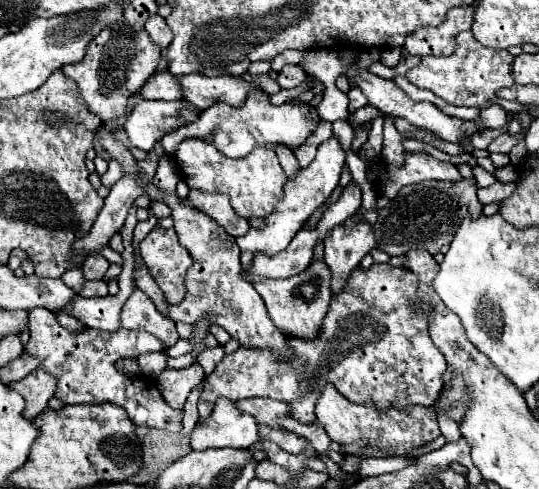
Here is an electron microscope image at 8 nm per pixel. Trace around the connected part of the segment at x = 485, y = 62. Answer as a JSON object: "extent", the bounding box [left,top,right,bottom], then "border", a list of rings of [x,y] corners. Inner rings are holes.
{"extent":[406,30,516,110],"border":[[[470,30],[458,32],[454,36],[454,42],[456,48],[450,56],[422,56],[418,66],[406,72],[406,78],[418,88],[432,90],[436,96],[440,96],[452,106],[476,106],[480,110],[492,106],[498,100],[496,92],[500,88],[516,86],[512,74],[514,56],[508,50],[492,50],[478,44]]]}

